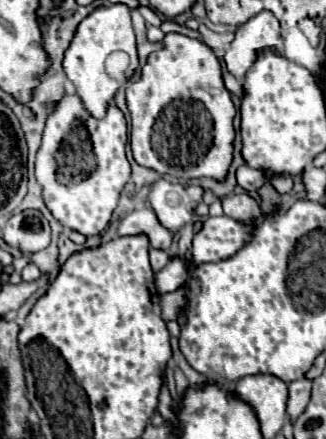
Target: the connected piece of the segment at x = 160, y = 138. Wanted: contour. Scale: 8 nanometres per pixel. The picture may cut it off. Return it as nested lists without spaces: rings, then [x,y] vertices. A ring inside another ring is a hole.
[[[167,33],[163,39],[163,49],[153,51],[147,57],[147,63],[141,69],[141,81],[127,87],[127,107],[131,113],[131,151],[133,159],[141,167],[149,167],[157,173],[179,179],[211,177],[225,181],[233,161],[233,119],[237,111],[231,93],[223,83],[221,63],[209,45],[181,33]]]

